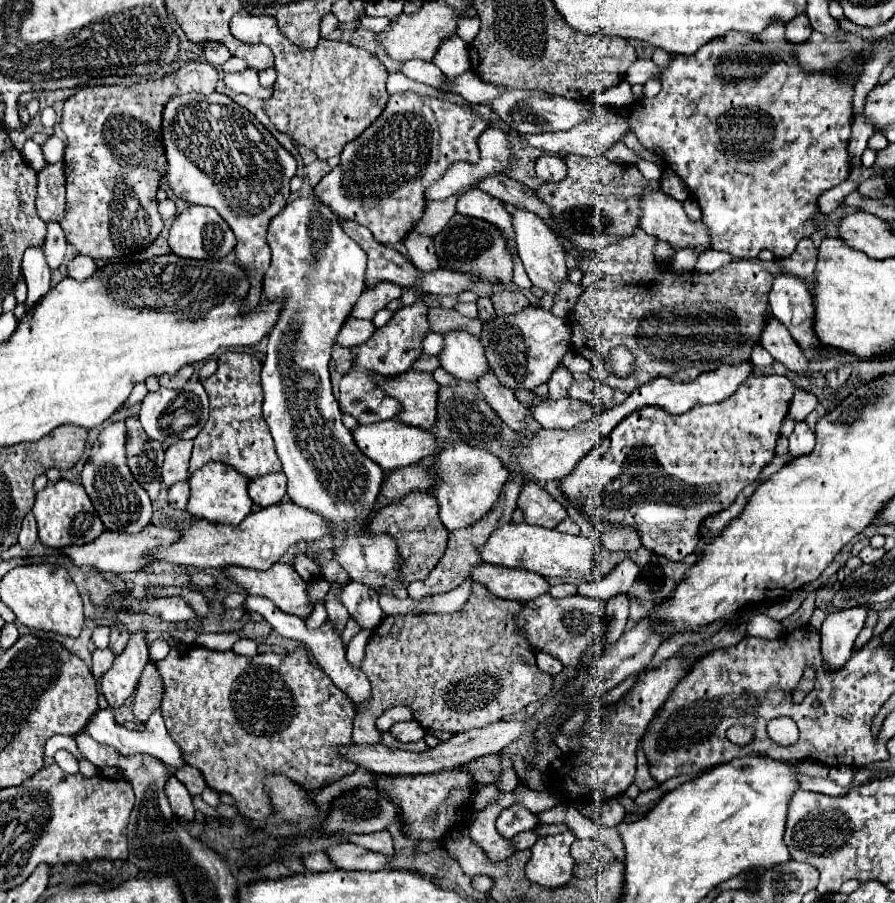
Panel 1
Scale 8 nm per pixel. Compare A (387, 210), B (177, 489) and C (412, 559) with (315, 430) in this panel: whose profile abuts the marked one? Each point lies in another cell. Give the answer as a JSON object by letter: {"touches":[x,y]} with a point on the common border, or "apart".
{"A":{"touches":[326,205]},"B":"apart","C":{"touches":[396,545]}}

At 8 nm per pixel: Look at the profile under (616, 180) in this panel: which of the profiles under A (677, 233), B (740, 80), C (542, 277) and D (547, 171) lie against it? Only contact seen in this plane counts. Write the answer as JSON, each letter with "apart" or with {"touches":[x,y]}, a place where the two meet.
{"A":{"touches":[638,198]},"B":{"touches":[584,155]},"C":{"touches":[553,231]},"D":{"touches":[564,176]}}

